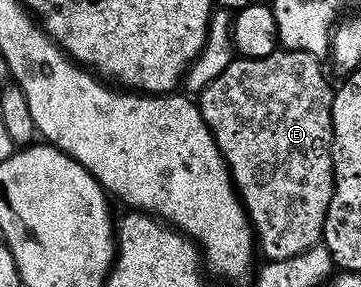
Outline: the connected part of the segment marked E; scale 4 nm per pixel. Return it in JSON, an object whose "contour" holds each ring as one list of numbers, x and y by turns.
{"contour":[[276,50,264,58,235,58,227,68,219,74,211,84,206,85,197,93,196,103,224,162,228,166,230,176,234,179,234,187,242,198,242,207,250,218,256,237,256,248,259,253,266,255,267,261,287,260,302,256,304,250,314,248,319,244,324,230,324,218,328,214,328,202,332,202,334,193,334,163,332,162,332,146,334,145,334,127,332,126,332,102,335,89,330,88,326,76,322,73,319,57,307,52,296,50]]}

